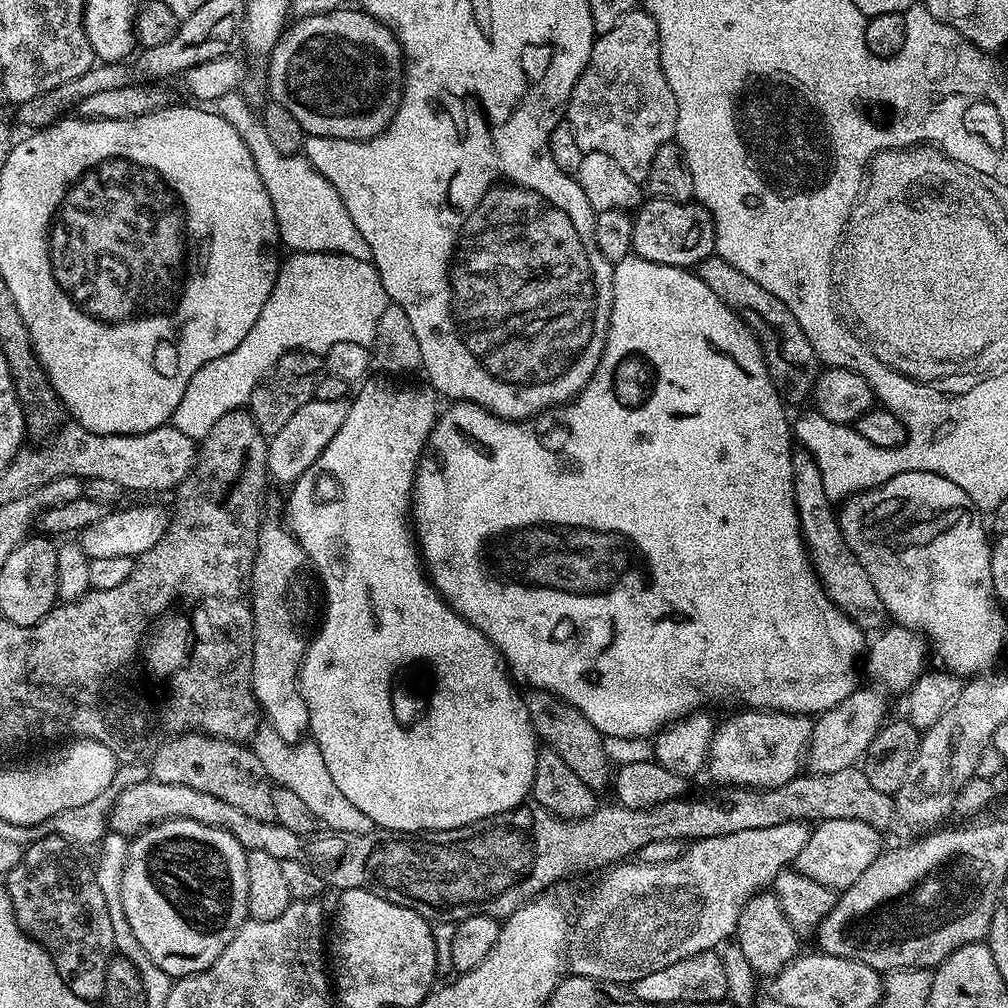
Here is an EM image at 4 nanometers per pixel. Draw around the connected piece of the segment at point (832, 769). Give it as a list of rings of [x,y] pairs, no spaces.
[[[857,687],[855,692],[848,693],[847,698],[840,700],[838,706],[815,717],[806,753],[806,768],[809,773],[838,774],[838,770],[857,767],[863,761],[870,742],[874,742],[886,723],[885,697],[875,687],[867,687]]]

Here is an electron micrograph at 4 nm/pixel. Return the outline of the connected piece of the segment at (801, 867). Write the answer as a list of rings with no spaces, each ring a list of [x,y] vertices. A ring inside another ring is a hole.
[[[821,820],[809,831],[806,846],[798,850],[794,867],[797,872],[806,874],[806,878],[811,878],[822,886],[830,886],[837,890],[849,888],[854,886],[854,882],[858,882],[858,878],[862,878],[862,874],[866,874],[866,870],[870,870],[872,863],[880,857],[880,836],[881,829],[861,820]]]

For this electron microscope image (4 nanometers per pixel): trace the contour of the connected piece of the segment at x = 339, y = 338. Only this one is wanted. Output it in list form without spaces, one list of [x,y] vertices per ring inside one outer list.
[[[292,252],[289,257],[289,260],[287,257],[281,263],[274,290],[270,290],[270,298],[266,298],[266,306],[262,306],[258,322],[250,326],[250,334],[246,334],[246,338],[242,338],[242,342],[238,342],[230,354],[206,362],[206,366],[202,366],[202,370],[190,378],[186,394],[182,394],[182,402],[178,402],[178,410],[174,410],[170,424],[192,440],[203,441],[204,436],[214,430],[214,422],[226,414],[241,411],[249,403],[251,392],[277,367],[286,353],[297,351],[323,354],[337,342],[374,344],[378,320],[390,303],[375,264],[337,252]]]

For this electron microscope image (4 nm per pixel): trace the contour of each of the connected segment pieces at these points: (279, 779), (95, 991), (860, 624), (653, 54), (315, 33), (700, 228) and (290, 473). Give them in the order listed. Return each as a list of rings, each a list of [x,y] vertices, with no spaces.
[[[264,726],[256,733],[250,747],[255,752],[258,762],[262,762],[273,785],[294,790],[294,794],[300,795],[306,801],[306,806],[314,810],[317,821],[325,829],[346,834],[366,834],[373,831],[372,820],[366,818],[366,814],[362,814],[358,806],[353,806],[346,799],[346,794],[342,794],[342,790],[338,790],[334,778],[330,778],[330,770],[326,770],[326,762],[322,762],[318,746],[311,739],[305,738],[297,743],[287,744],[275,729]]]
[[[45,834],[24,848],[24,856],[10,870],[6,877],[8,897],[14,910],[14,918],[20,929],[36,940],[50,954],[62,982],[74,990],[74,994],[83,1000],[100,1002],[106,990],[106,970],[114,959],[114,925],[110,922],[110,913],[106,911],[106,898],[102,886],[98,886],[96,873],[91,867],[80,864],[80,856],[75,847],[61,836]]]
[[[796,450],[792,453],[792,502],[794,515],[800,519],[800,539],[803,547],[808,549],[811,571],[815,572],[816,579],[824,588],[824,594],[856,624],[857,629],[879,629],[885,623],[883,620],[886,620],[882,602],[866,570],[860,565],[859,558],[842,538],[837,509],[826,494],[815,458],[807,450]]]
[[[646,10],[627,12],[614,26],[614,30],[601,32],[597,35],[594,46],[590,50],[590,62],[586,62],[586,70],[582,70],[582,74],[568,99],[566,123],[574,130],[574,139],[577,140],[578,146],[582,146],[584,153],[601,152],[602,154],[610,154],[610,158],[614,158],[614,162],[618,162],[618,166],[622,166],[622,170],[626,170],[626,174],[630,174],[630,178],[644,182],[647,181],[650,174],[650,162],[654,162],[654,154],[658,154],[658,146],[669,143],[675,137],[677,118],[678,110],[676,109],[674,90],[670,90],[670,82],[666,82],[666,74],[662,70],[662,62],[660,61],[658,26],[654,22],[652,15]]]
[[[341,6],[326,14],[314,14],[302,16],[295,21],[296,25],[285,27],[283,36],[274,46],[272,55],[267,57],[268,64],[268,88],[272,91],[271,99],[277,104],[286,106],[294,118],[304,127],[308,136],[329,136],[330,138],[342,138],[343,140],[369,140],[378,134],[382,134],[388,128],[388,124],[394,118],[394,114],[400,105],[400,98],[404,94],[404,52],[400,49],[398,38],[382,22],[378,22],[373,16],[355,7]]]
[[[648,198],[635,209],[632,251],[646,262],[665,268],[688,270],[716,251],[716,223],[708,208],[698,202],[674,202]]]
[[[313,398],[299,407],[290,417],[290,422],[279,430],[276,436],[271,437],[268,442],[268,475],[273,481],[291,486],[302,473],[304,473],[322,450],[330,446],[330,438],[338,434],[342,422],[346,422],[350,404],[348,400],[338,402],[322,402]]]

